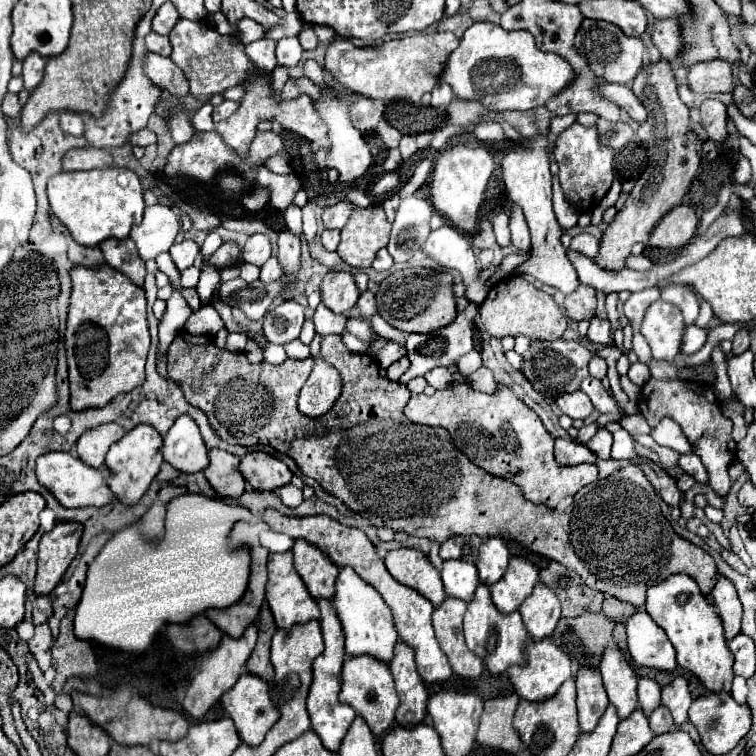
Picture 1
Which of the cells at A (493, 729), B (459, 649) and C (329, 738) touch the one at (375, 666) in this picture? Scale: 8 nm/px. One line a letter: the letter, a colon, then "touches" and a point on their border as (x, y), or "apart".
A: apart
B: apart
C: touches (340, 688)

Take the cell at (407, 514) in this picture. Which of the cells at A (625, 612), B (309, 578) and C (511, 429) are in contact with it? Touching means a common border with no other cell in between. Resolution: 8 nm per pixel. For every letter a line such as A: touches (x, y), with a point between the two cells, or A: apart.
A: touches (623, 600)
B: apart
C: touches (471, 460)

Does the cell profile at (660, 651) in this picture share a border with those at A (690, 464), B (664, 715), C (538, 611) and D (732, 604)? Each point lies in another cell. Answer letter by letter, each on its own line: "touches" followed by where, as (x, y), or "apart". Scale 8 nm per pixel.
A: apart
B: apart
C: apart
D: apart

